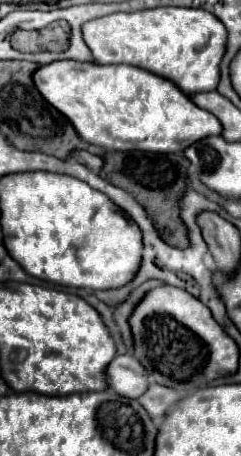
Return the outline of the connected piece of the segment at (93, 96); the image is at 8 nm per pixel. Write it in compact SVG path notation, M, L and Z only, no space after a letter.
M57 60L41 66L33 74L41 96L65 114L77 134L95 146L107 150L143 150L143 152L183 152L201 138L221 136L221 122L197 104L169 80L133 68L127 64L101 66L95 62Z

